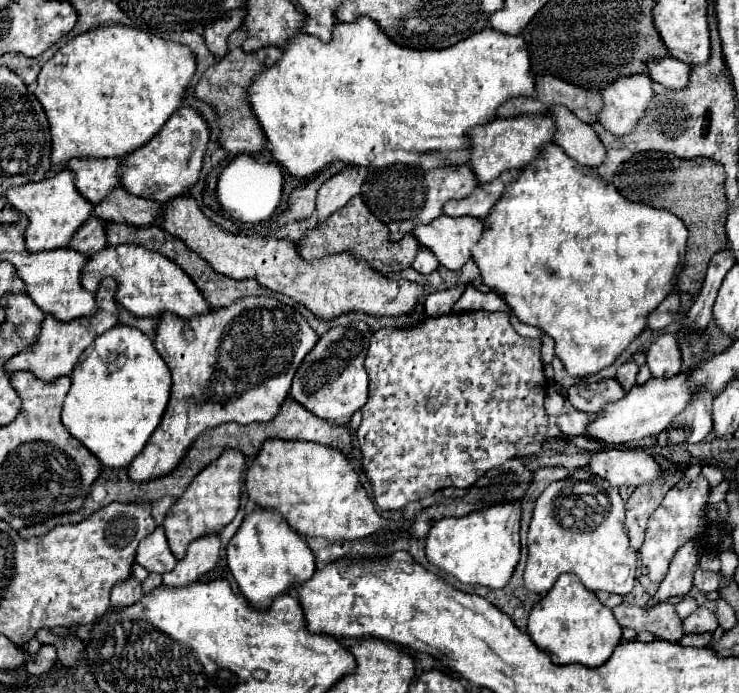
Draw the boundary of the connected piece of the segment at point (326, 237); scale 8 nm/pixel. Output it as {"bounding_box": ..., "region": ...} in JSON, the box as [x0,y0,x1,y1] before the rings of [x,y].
{"bounding_box":[297,197,419,275],"region":[[[353,197],[353,201],[349,201],[349,205],[345,205],[345,209],[339,209],[337,213],[333,213],[333,217],[315,225],[309,231],[309,235],[305,235],[303,241],[299,241],[297,247],[299,247],[299,255],[305,261],[323,259],[327,255],[349,249],[349,251],[353,251],[355,257],[365,259],[367,263],[373,265],[373,269],[381,271],[383,275],[393,275],[393,273],[399,273],[413,265],[413,257],[419,251],[419,241],[411,233],[407,233],[401,241],[393,243],[389,239],[389,227],[385,223],[381,223],[377,217],[373,217],[373,213],[369,213],[369,209],[361,197]]]}

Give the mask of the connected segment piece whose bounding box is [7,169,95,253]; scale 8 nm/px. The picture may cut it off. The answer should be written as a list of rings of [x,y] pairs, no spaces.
[[[61,169],[55,177],[27,183],[23,187],[13,187],[7,191],[9,203],[19,209],[23,215],[29,217],[29,227],[25,231],[25,245],[31,253],[49,251],[49,249],[63,249],[73,239],[73,233],[93,215],[93,203],[83,199],[79,189],[75,187],[75,177],[71,169]]]

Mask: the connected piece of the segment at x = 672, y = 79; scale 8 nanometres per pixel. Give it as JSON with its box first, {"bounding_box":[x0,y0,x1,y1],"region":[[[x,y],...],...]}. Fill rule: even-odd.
{"bounding_box":[649,57,691,91],"region":[[[663,57],[655,63],[655,59],[649,59],[649,77],[653,77],[655,83],[661,83],[665,89],[681,91],[685,85],[689,85],[691,67],[683,61],[677,61],[673,57]]]}

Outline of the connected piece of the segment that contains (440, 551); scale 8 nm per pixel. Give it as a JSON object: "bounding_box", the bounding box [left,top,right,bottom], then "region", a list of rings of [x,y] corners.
{"bounding_box":[425,503,521,589],"region":[[[519,503],[495,505],[459,519],[441,519],[433,525],[433,529],[427,535],[425,555],[429,563],[453,575],[465,585],[483,585],[489,589],[501,589],[507,585],[519,561],[521,553],[519,519],[521,519]]]}

